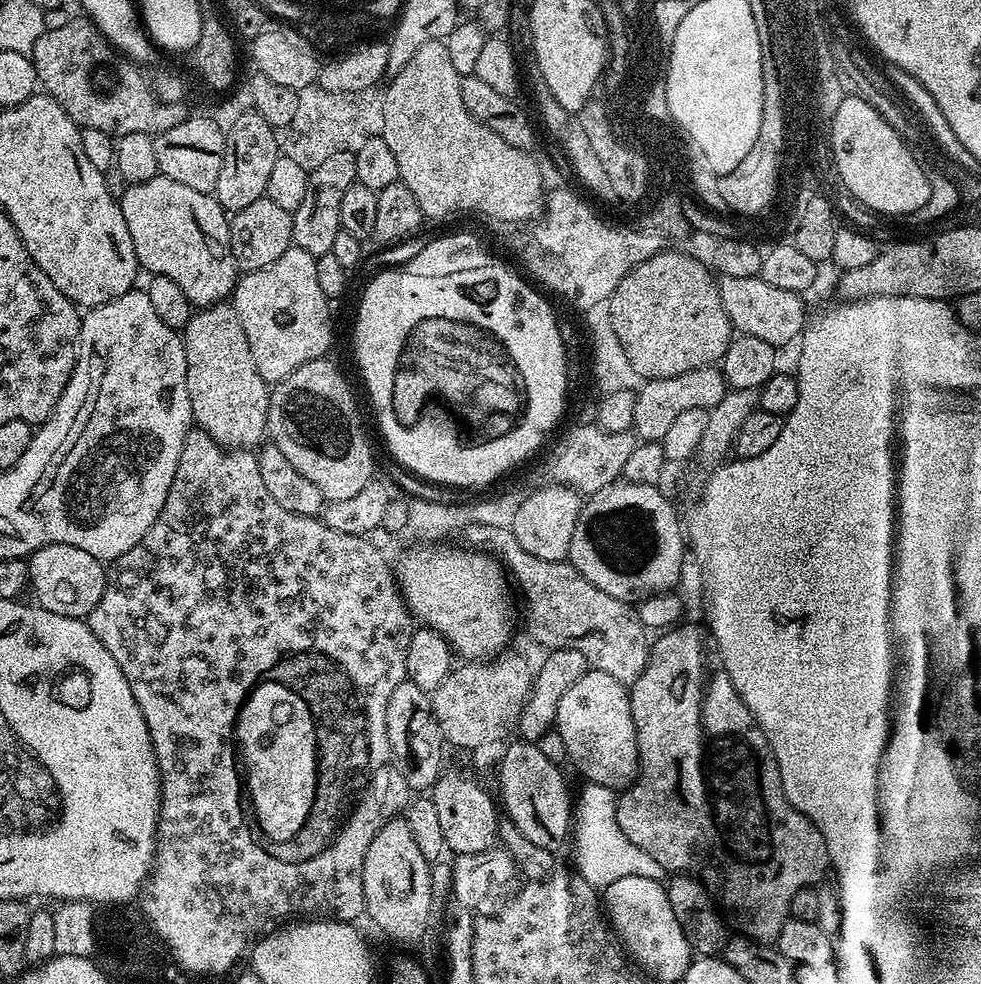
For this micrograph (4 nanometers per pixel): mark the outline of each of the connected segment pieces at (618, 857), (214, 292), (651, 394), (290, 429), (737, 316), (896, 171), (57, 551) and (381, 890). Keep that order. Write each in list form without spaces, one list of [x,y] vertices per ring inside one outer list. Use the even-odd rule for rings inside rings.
[[[585,783],[580,792],[580,800],[574,804],[574,840],[576,836],[576,868],[585,880],[587,887],[592,890],[603,890],[610,882],[618,882],[618,878],[650,878],[663,881],[666,869],[646,850],[638,850],[626,834],[622,834],[622,826],[618,826],[616,817],[617,793],[606,786]],[[597,888],[597,889],[596,889]]]
[[[157,174],[141,184],[127,185],[118,203],[122,218],[126,218],[126,230],[130,230],[130,242],[134,242],[136,263],[145,273],[172,279],[197,309],[227,301],[235,292],[238,269],[231,253],[229,217],[215,195],[190,190],[182,182]]]
[[[711,364],[702,366],[698,370],[686,370],[686,374],[674,374],[674,378],[644,380],[641,385],[641,388],[635,389],[636,401],[631,431],[641,441],[657,442],[663,441],[664,429],[670,426],[670,422],[674,422],[674,418],[678,418],[678,414],[686,410],[718,406],[718,402],[722,402],[729,389],[721,369]]]
[[[329,358],[311,360],[281,380],[268,397],[267,435],[286,454],[290,466],[322,490],[325,501],[354,498],[362,486],[373,483],[372,448],[360,425],[352,388]]]
[[[720,276],[720,297],[722,306],[730,318],[733,329],[737,333],[753,335],[773,345],[777,350],[783,349],[792,339],[799,337],[806,327],[804,320],[804,299],[798,292],[778,290],[778,286],[770,286],[762,277],[730,278]]]
[[[860,94],[845,95],[844,101],[838,106],[832,123],[836,125],[833,138],[836,139],[836,147],[832,153],[834,172],[840,175],[842,183],[848,187],[848,192],[856,200],[861,200],[868,208],[876,212],[885,212],[888,216],[901,216],[907,218],[912,212],[925,205],[930,196],[930,182],[928,172],[920,169],[918,161],[912,157],[910,149],[904,145],[904,140],[899,131],[883,122],[883,111],[865,99]]]
[[[47,544],[27,557],[30,592],[36,595],[35,603],[47,612],[86,618],[104,593],[105,565],[94,554],[78,550],[78,546]]]
[[[387,819],[381,825],[367,846],[360,877],[367,917],[384,935],[402,944],[425,939],[431,921],[432,869],[418,849],[405,819]]]

